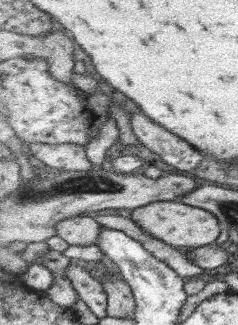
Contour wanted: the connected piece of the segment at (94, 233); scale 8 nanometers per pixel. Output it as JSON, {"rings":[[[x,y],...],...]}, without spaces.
{"rings":[[[73,216],[61,220],[56,225],[56,235],[68,241],[70,245],[97,244],[104,227],[93,217]]]}

